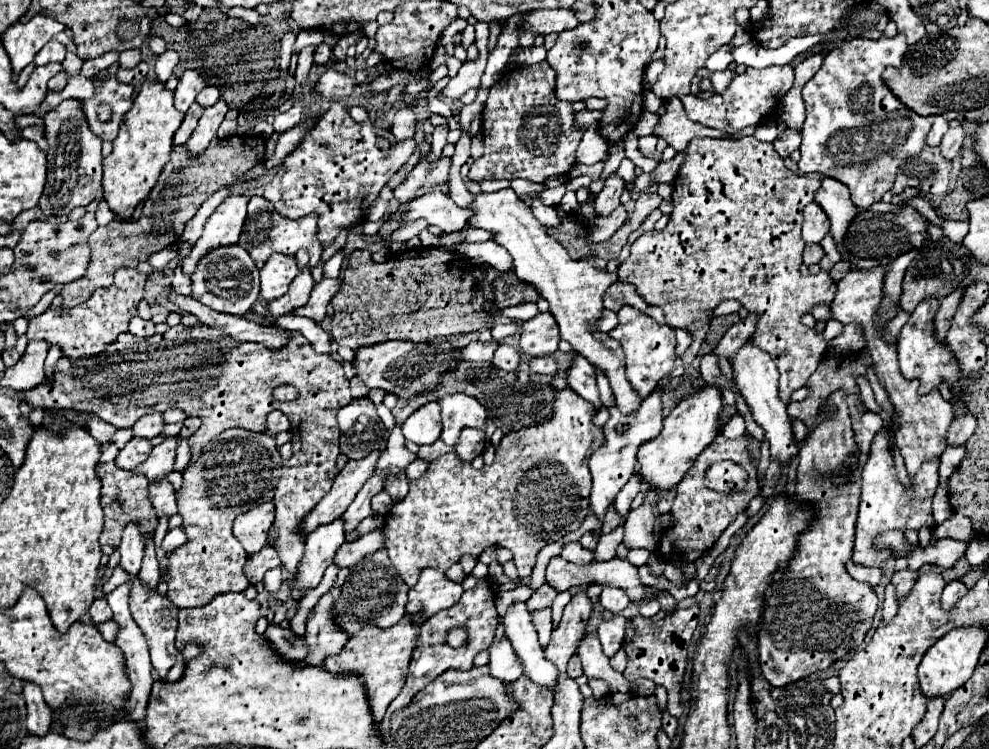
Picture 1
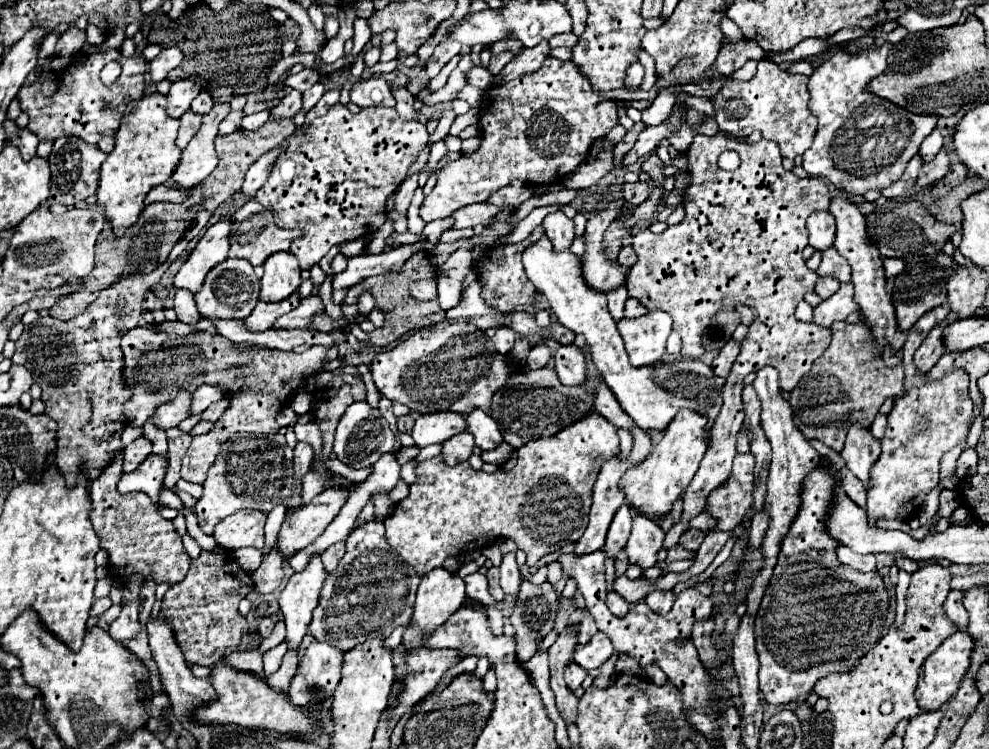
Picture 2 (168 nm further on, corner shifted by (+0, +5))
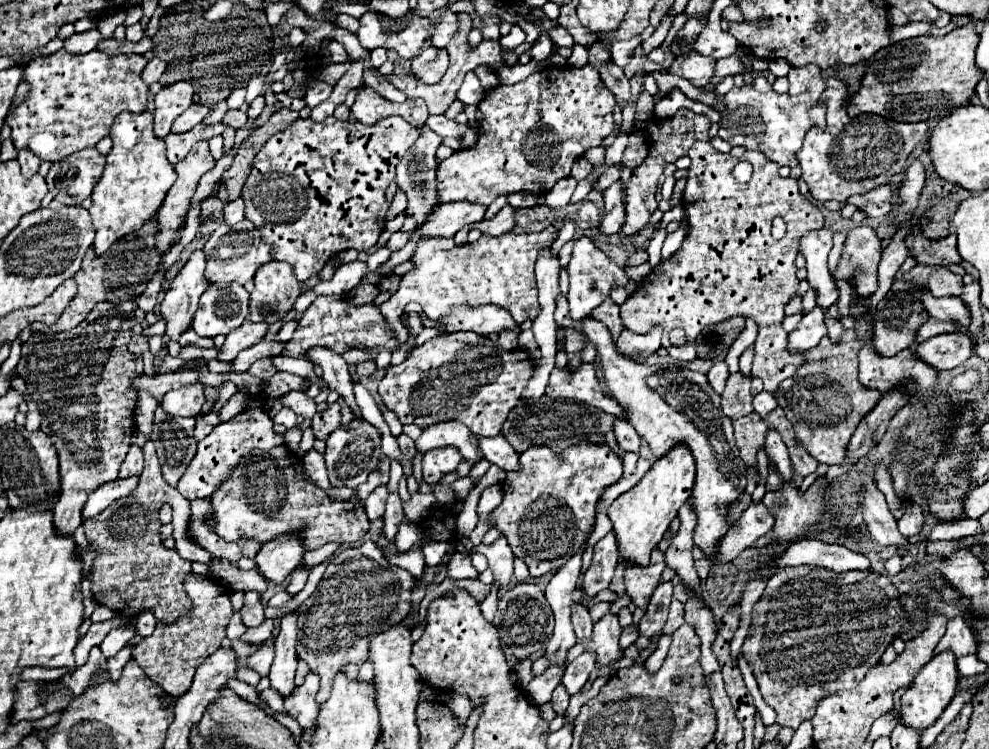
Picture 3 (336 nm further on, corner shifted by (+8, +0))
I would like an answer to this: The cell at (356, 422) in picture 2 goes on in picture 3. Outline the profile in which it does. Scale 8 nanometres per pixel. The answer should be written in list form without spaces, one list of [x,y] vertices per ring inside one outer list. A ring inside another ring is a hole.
[[[355,417],[347,427],[337,427],[329,435],[327,451],[325,451],[325,463],[327,463],[331,485],[359,487],[361,483],[365,483],[367,475],[375,469],[379,455],[381,455],[381,433],[377,427],[373,427],[361,417]]]

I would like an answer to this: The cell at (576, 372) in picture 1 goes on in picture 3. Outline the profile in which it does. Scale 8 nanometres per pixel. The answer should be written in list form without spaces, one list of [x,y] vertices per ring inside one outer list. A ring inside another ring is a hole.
[[[617,417],[613,423],[613,431],[615,431],[615,439],[623,451],[635,451],[635,453],[639,451],[641,439],[639,439],[637,431],[633,431],[633,427],[629,427],[629,423],[625,419]]]

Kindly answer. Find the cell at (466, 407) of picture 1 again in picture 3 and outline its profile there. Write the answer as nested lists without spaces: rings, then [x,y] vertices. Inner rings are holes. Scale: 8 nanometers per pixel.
[[[503,435],[479,437],[479,449],[489,463],[493,463],[505,471],[519,469],[519,453],[513,451],[513,447],[507,443],[507,439]]]

